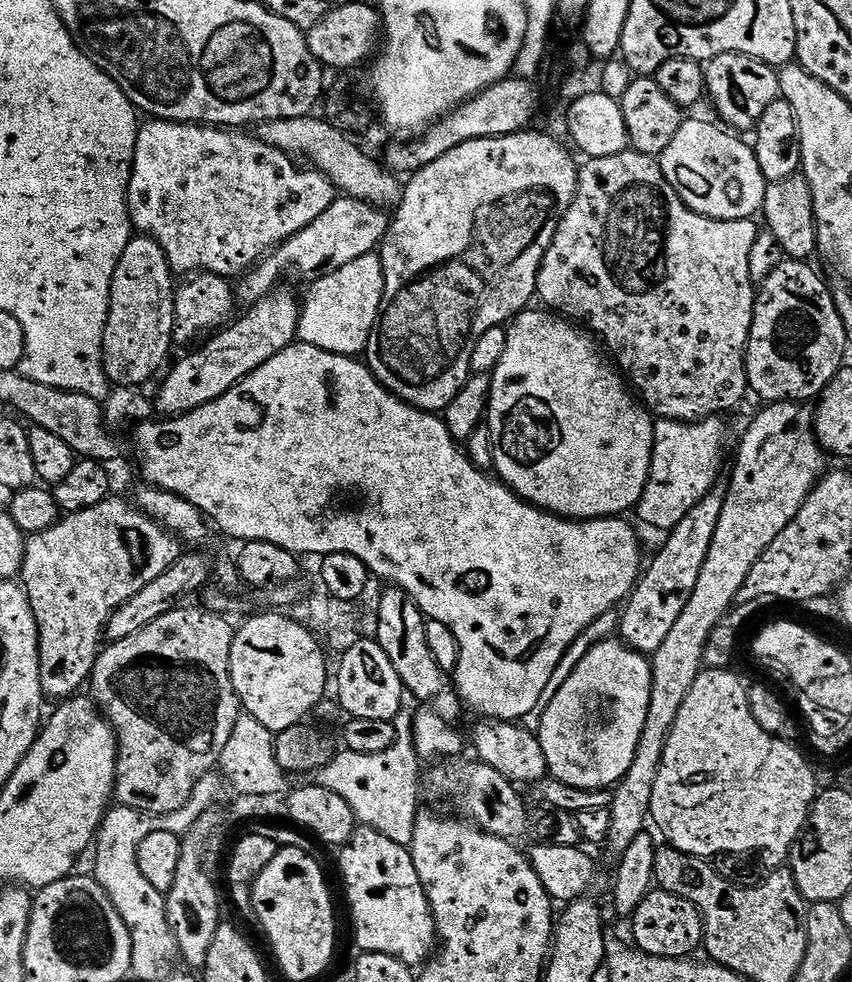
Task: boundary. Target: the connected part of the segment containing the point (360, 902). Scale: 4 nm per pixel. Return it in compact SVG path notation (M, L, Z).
M363 828L353 832L351 840L339 849L340 876L344 879L344 896L352 911L359 951L390 954L405 962L427 961L432 956L432 943L435 945L438 939L426 888L423 883L420 885L421 869L405 845L403 848L398 841L372 828Z

